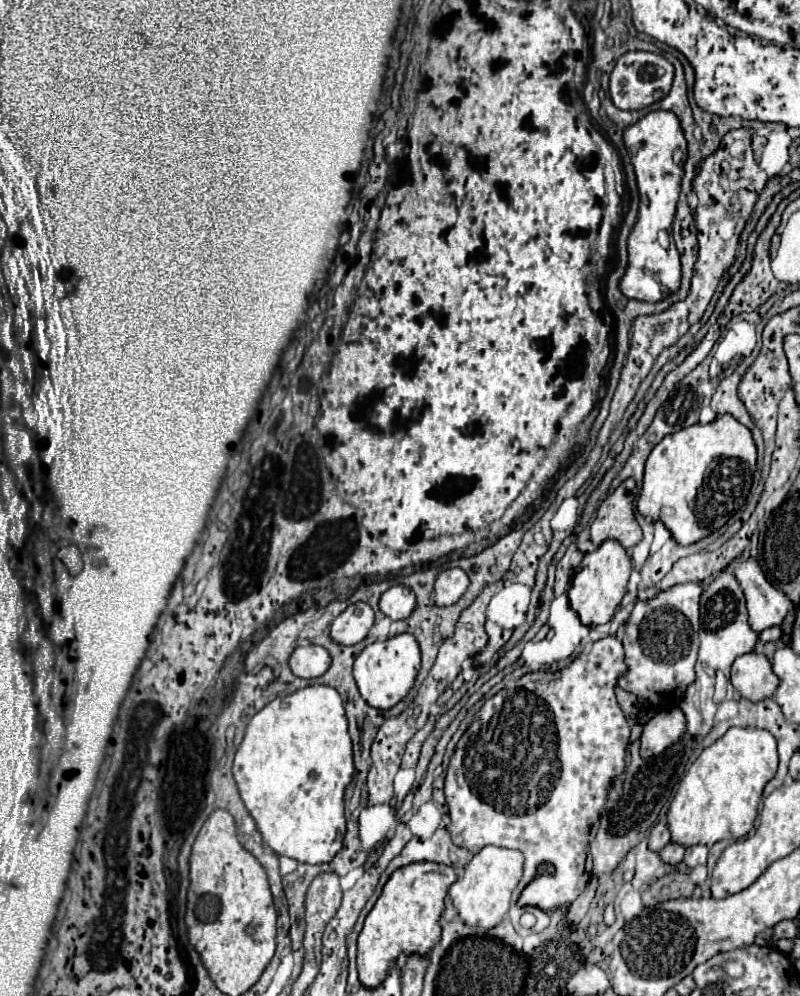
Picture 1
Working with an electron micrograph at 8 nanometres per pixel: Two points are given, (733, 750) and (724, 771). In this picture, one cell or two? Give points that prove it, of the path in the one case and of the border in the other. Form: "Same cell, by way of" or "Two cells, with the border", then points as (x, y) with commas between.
Same cell, by way of (726, 756)

